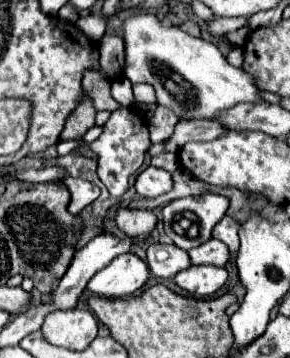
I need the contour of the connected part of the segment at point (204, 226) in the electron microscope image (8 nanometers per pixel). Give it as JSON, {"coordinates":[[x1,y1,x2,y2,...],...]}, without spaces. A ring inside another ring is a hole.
{"coordinates":[[203,194,195,198,187,196,173,200,163,208,165,232,175,242,175,246,191,250,211,238,213,228,225,216,227,208,227,198,219,194],[179,222,183,222,181,230,177,230],[177,232,183,232,183,236]]}

